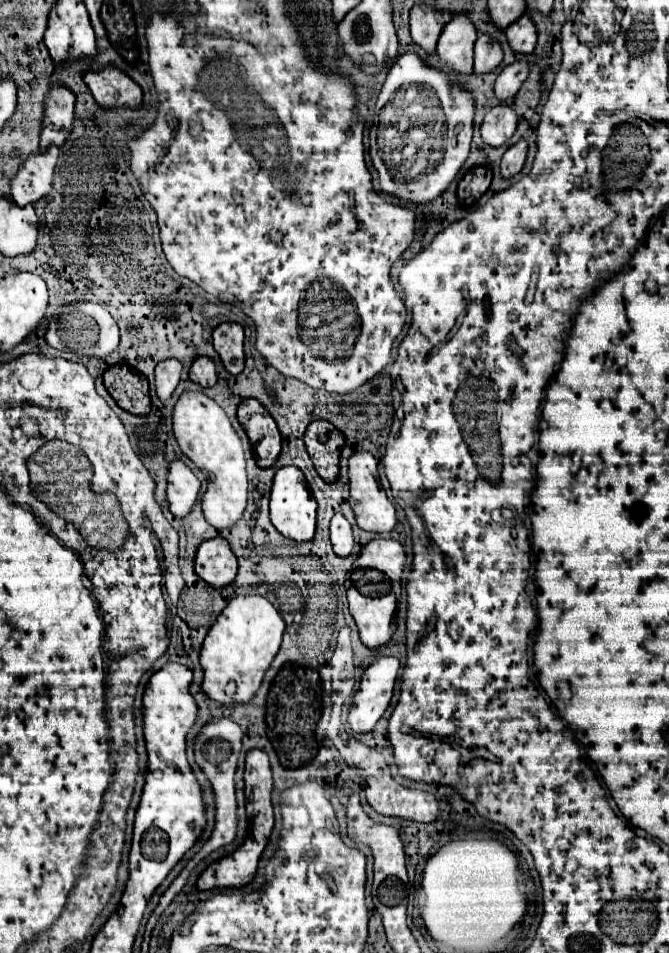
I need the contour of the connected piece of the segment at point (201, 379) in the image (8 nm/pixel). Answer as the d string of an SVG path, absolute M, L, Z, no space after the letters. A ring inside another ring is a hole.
M199 356L191 370L189 370L189 378L199 384L199 386L215 386L217 382L217 372L215 372L215 366L213 366L213 360L207 358L207 356Z

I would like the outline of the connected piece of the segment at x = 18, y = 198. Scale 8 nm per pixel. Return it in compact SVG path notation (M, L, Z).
M49 146L45 152L33 152L11 178L11 196L19 206L33 204L51 190L59 150Z

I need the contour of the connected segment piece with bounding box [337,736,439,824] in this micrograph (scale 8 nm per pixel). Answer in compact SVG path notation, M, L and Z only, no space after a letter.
M343 736L343 740L337 744L337 748L339 748L339 752L341 752L341 756L345 758L347 764L363 770L363 774L365 774L365 798L377 814L397 816L397 818L403 818L403 820L413 820L413 822L423 822L423 824L435 822L435 818L439 814L439 806L437 806L435 796L429 794L429 792L423 792L423 790L411 790L411 788L405 788L405 786L397 784L391 778L389 766L385 764L383 756L377 750L365 746L363 742L359 742L351 736Z

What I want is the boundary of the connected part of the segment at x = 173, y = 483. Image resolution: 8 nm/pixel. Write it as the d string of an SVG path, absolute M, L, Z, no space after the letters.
M173 460L171 470L167 474L169 512L177 518L187 516L191 506L197 500L199 488L201 488L201 482L197 480L197 476L181 460Z

